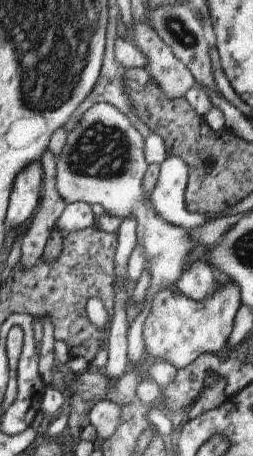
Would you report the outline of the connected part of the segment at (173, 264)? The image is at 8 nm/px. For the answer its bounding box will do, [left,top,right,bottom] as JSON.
[55,103,200,303]

